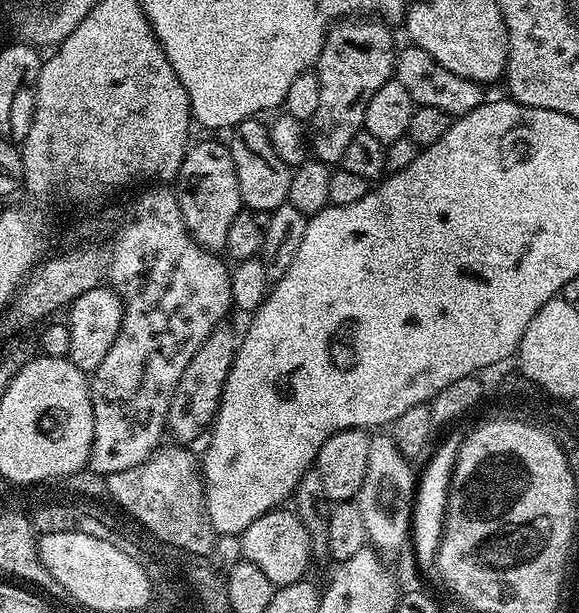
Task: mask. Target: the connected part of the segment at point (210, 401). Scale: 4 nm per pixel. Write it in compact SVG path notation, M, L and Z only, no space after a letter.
M222 322L216 330L195 350L195 358L183 370L183 378L179 378L179 386L175 386L175 394L171 398L171 406L167 410L168 435L174 436L176 443L181 446L192 445L192 440L197 440L210 431L214 418L221 405L223 386L227 382L227 374L231 370L231 362L237 353L239 332Z

